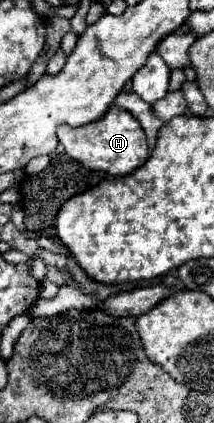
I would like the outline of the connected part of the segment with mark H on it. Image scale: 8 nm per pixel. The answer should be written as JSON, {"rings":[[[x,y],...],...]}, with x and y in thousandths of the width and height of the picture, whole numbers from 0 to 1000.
{"rings":[[[537,248],[472,281],[407,291],[388,300],[285,296],[266,305],[266,324],[276,324],[285,352],[322,371],[341,371],[379,390],[397,390],[407,400],[491,404],[491,409],[556,414],[556,418],[659,395],[696,371],[678,314],[668,314],[650,286],[621,272],[603,272],[584,258],[556,258]]]}

